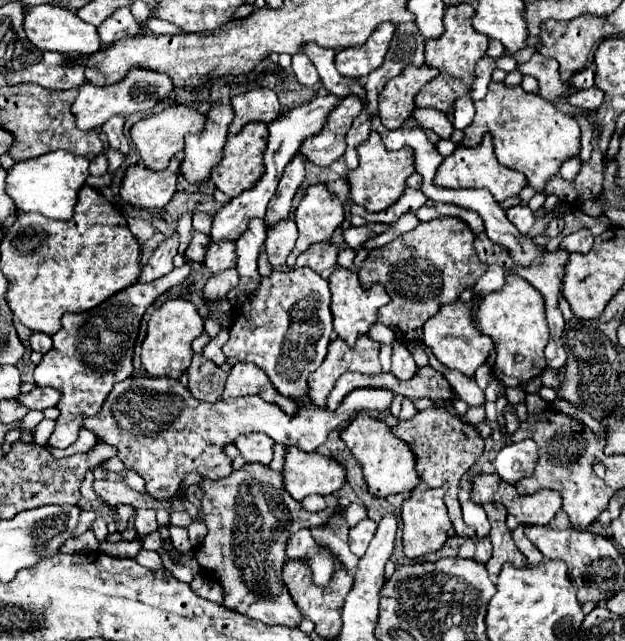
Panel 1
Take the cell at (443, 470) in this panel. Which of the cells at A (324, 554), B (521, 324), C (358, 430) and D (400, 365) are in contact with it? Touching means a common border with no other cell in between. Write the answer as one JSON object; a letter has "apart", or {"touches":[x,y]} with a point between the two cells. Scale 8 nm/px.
{"A":"apart","B":"apart","C":{"touches":[411,451]},"D":"apart"}

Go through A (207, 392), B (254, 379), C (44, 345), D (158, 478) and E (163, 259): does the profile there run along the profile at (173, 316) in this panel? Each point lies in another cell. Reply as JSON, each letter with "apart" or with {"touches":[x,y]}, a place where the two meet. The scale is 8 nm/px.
{"A":{"touches":[190,363]},"B":"apart","C":"apart","D":{"touches":[162,376]},"E":"apart"}

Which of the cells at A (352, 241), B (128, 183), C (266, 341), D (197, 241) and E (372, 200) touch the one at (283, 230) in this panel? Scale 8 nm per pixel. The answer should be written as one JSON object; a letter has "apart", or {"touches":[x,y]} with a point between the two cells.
{"A":"apart","B":"apart","C":{"touches":[280,270]},"D":"apart","E":"apart"}

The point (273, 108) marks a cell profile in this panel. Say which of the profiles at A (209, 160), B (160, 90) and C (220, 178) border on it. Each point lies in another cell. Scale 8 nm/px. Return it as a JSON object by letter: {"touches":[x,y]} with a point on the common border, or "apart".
{"A":{"touches":[232,110]},"B":"apart","C":{"touches":[247,124]}}

